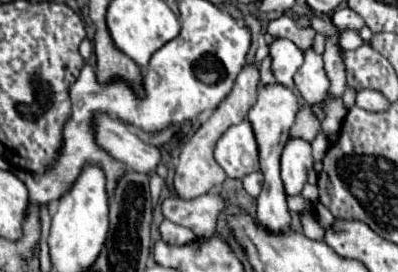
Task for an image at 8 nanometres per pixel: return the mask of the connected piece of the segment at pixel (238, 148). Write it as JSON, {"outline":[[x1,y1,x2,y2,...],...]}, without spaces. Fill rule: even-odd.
{"outline":[[244,120,236,126,230,126,218,140,214,158,230,178,244,178,246,174,260,170,258,144,252,124]]}

